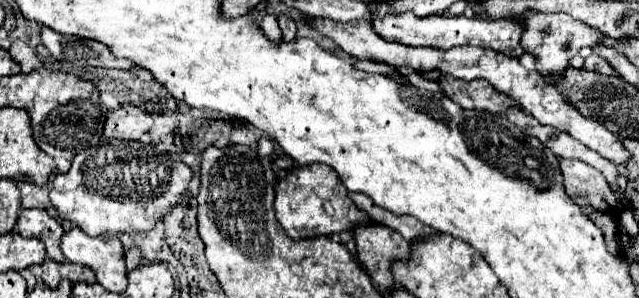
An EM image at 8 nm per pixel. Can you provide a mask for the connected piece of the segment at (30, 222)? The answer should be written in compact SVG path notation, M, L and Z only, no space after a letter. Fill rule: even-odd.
M23 209L17 219L17 233L21 237L37 237L45 243L47 255L53 261L65 261L59 245L61 245L61 235L63 227L57 219L47 215L41 209Z

